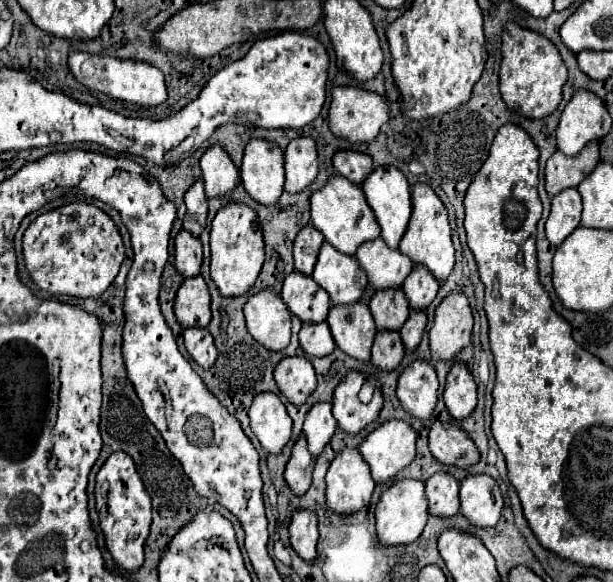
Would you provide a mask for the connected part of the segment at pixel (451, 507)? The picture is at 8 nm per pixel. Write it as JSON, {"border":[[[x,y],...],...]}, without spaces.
{"border":[[[437,472],[427,480],[429,514],[455,516],[459,510],[459,482],[447,474]]]}

